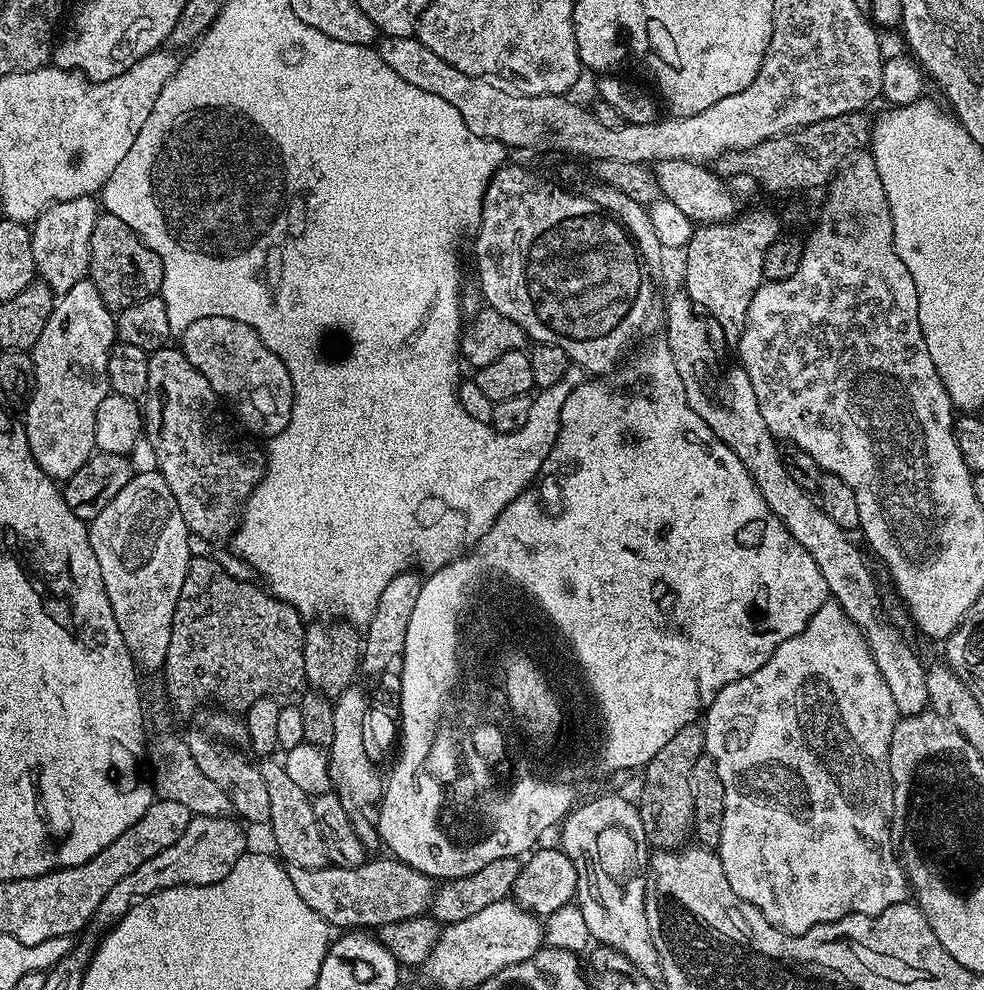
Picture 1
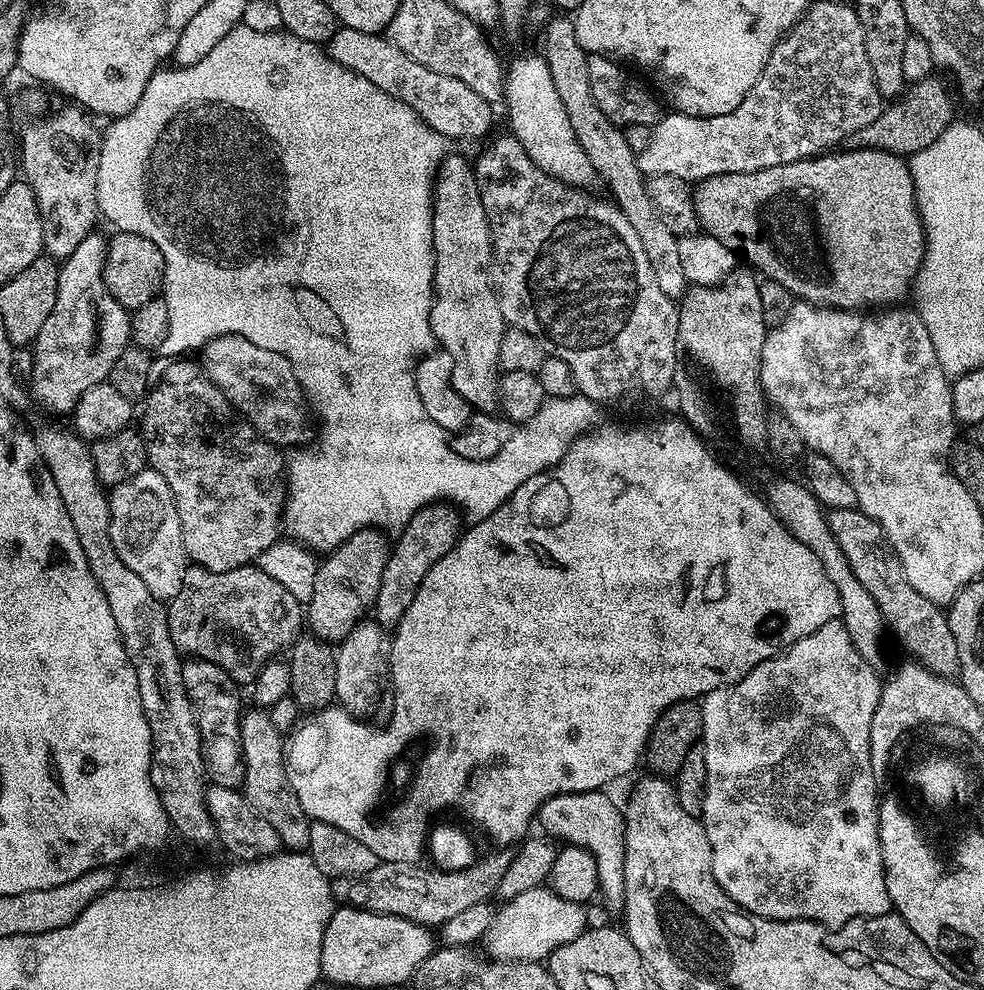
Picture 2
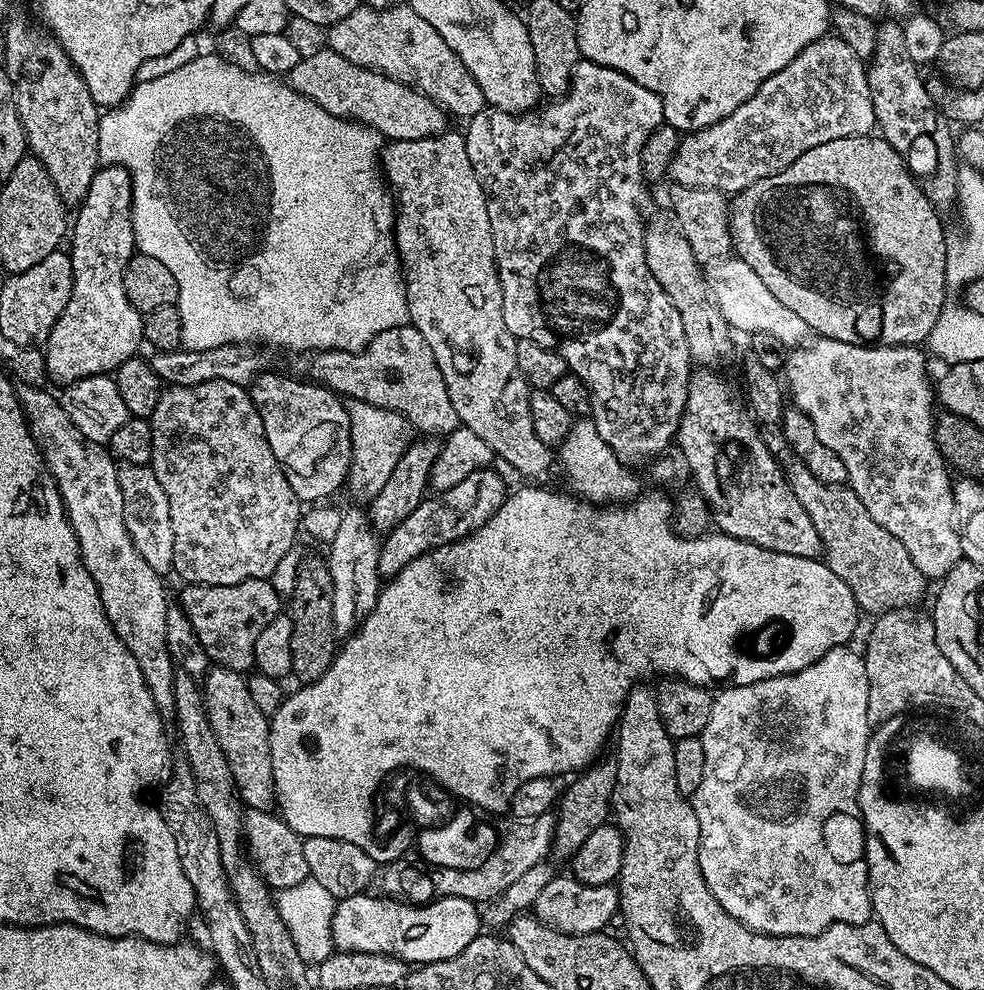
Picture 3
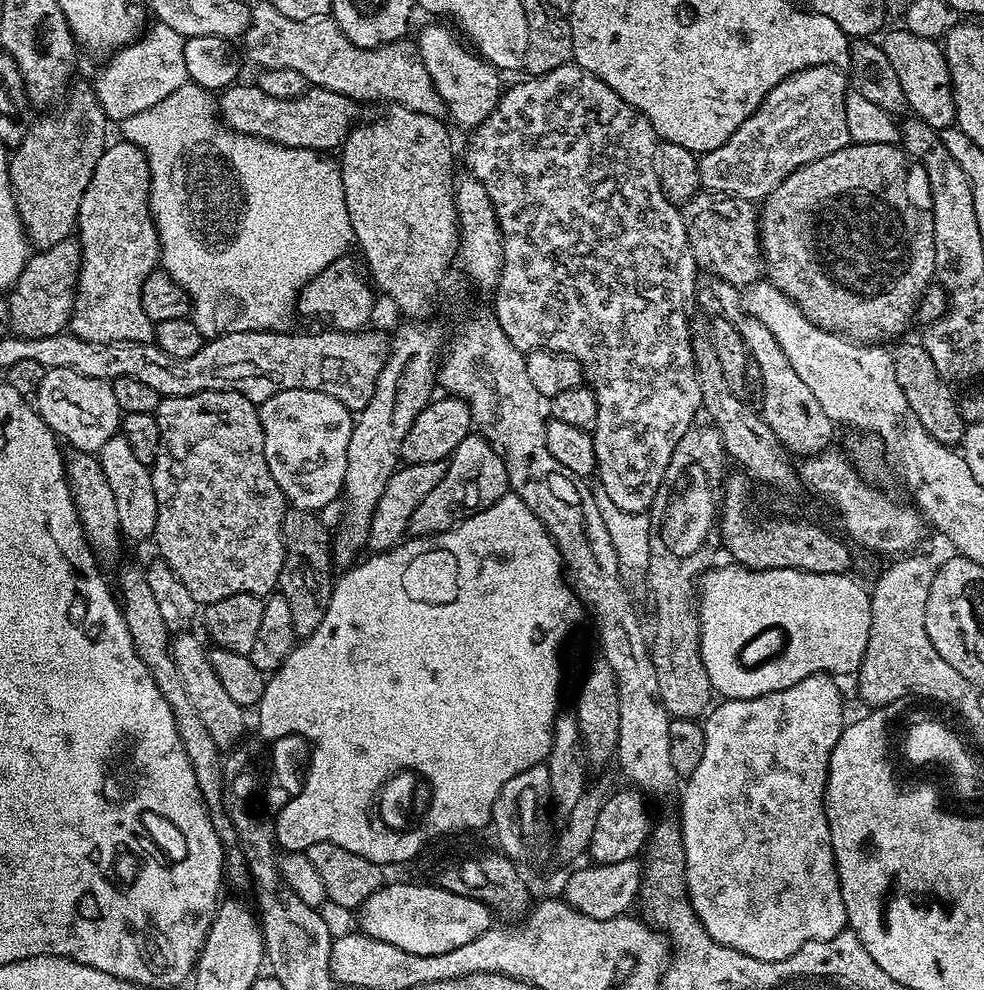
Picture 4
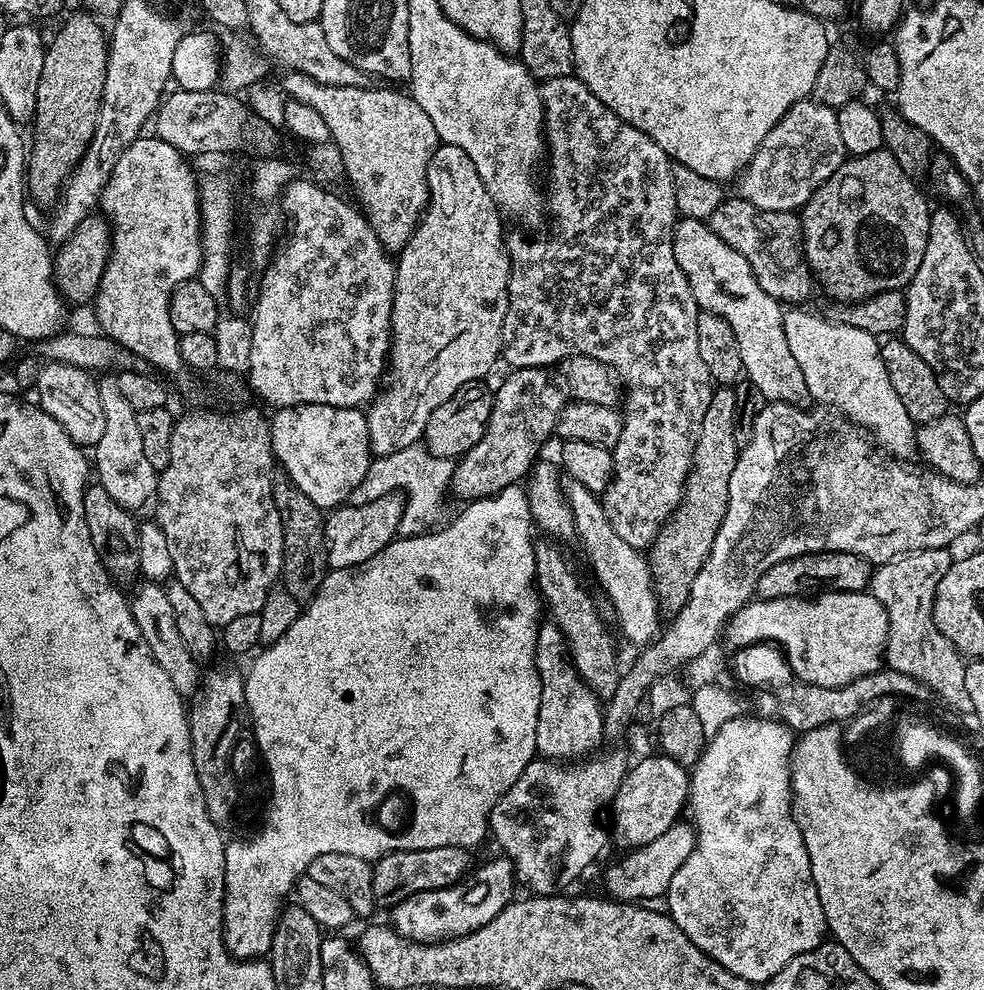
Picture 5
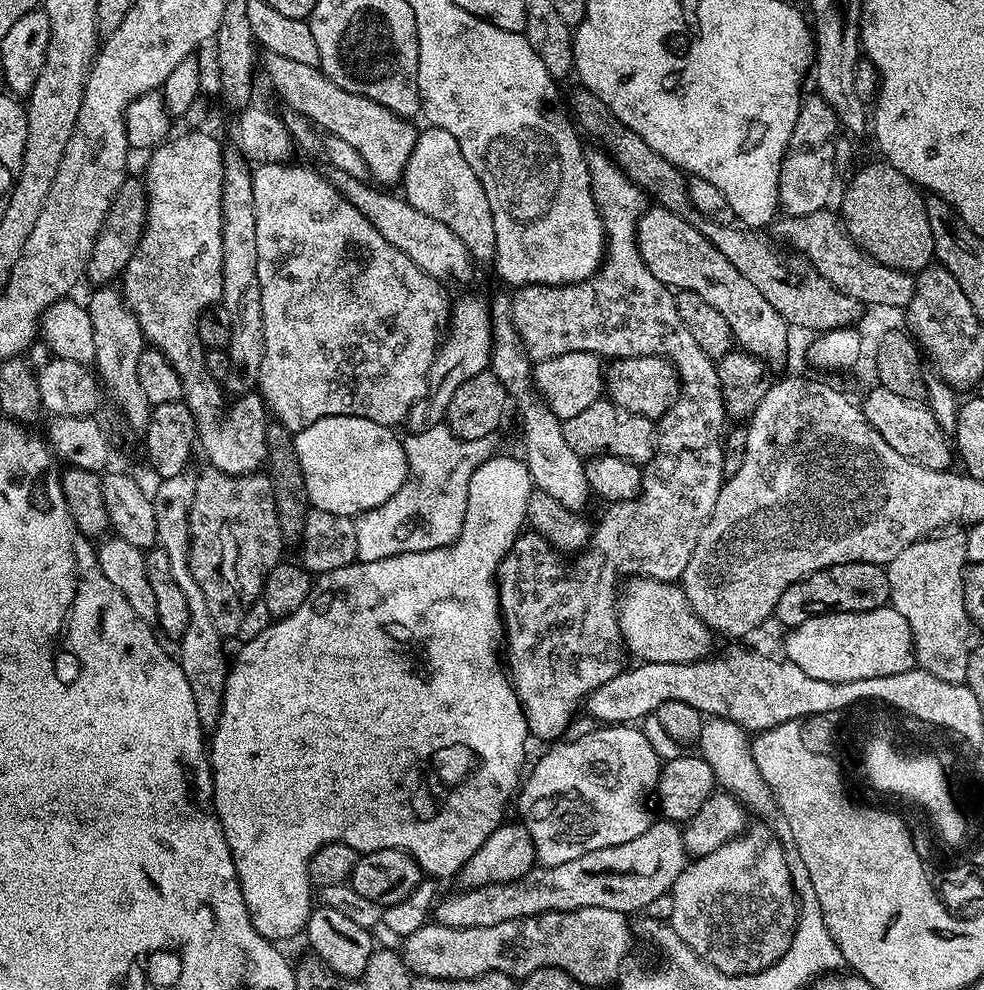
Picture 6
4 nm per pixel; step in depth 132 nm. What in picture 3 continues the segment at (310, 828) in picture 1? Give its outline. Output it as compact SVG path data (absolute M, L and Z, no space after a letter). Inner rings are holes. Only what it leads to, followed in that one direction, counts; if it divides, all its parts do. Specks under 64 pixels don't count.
M212 666L203 677L202 691L214 738L218 738L218 746L222 746L226 762L230 762L230 774L234 774L236 793L248 808L273 811L278 804L278 781L270 754L270 720L258 706L254 706L247 679L229 668Z

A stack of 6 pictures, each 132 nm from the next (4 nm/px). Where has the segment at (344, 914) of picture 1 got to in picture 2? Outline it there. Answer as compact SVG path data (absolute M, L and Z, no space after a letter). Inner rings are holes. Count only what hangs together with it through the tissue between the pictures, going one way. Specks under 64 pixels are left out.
M496 851L500 852L492 852L485 860L477 859L471 868L457 872L439 871L432 866L420 868L416 864L380 862L374 870L370 870L370 874L333 879L332 895L344 906L406 918L415 924L439 926L462 914L462 910L467 910L469 906L478 906L496 896L496 887L502 882L502 874L506 874L513 858L511 851Z

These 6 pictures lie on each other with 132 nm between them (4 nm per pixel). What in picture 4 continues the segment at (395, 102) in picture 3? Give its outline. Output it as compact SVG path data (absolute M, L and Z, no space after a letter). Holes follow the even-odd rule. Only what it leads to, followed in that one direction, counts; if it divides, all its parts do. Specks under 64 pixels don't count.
M237 82L225 88L218 96L218 115L233 132L257 136L259 140L270 140L284 148L312 148L315 152L339 149L357 123L357 101L349 96L331 92L325 88L309 87L304 95L294 100L270 98L258 86L252 88Z

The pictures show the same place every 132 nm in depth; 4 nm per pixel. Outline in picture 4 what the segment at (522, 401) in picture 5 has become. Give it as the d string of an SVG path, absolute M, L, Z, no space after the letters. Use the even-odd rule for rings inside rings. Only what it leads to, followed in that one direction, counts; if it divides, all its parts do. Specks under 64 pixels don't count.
M469 434L458 442L447 461L442 482L418 502L418 510L414 510L408 519L408 532L413 537L430 536L437 532L445 532L455 528L472 515L473 512L486 510L494 506L506 495L509 495L508 475L500 453L493 448L491 442L479 434Z

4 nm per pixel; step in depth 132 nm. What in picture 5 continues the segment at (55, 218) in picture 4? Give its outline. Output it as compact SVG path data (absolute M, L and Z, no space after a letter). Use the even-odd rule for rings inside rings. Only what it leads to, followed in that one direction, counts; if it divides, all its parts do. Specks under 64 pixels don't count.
M77 10L64 25L56 32L56 37L50 40L44 53L44 61L42 62L42 78L38 82L38 94L36 95L36 118L34 121L34 129L36 128L36 141L30 144L30 151L26 156L26 192L29 197L32 196L40 204L55 205L59 200L61 192L64 191L64 184L72 172L76 169L76 163L82 158L82 154L86 154L86 150L90 146L90 142L94 139L94 130L98 126L98 114L100 113L100 99L102 98L102 90L106 86L106 62L108 61L108 43L106 32L103 27L95 20L95 18L84 10Z

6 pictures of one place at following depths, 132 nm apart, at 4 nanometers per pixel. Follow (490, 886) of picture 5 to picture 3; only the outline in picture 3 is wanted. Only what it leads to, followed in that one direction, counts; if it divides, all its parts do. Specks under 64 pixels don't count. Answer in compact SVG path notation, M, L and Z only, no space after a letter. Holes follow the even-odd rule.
M383 894L372 895L351 896L337 903L332 923L332 942L339 951L382 954L402 960L409 966L423 966L446 958L454 958L454 954L462 954L462 950L466 950L466 946L470 946L470 942L474 942L474 938L481 935L481 909L466 898L441 896L433 899L431 901L433 904L420 904L421 902L389 900Z

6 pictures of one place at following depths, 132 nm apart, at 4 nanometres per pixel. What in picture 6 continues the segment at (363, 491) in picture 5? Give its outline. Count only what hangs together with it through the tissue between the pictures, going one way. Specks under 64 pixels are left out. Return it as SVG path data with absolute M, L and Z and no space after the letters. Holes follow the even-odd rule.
M447 423L431 425L422 429L420 432L413 432L403 437L404 453L406 454L406 462L408 463L408 477L404 479L404 485L398 490L398 494L394 494L386 503L377 508L371 508L369 512L363 512L362 515L355 517L356 537L358 538L358 546L356 547L356 560L359 562L378 562L382 558L394 558L398 554L410 554L411 552L425 552L426 550L434 550L435 548L444 548L448 544L453 544L458 538L458 534L464 525L466 518L466 506L468 505L468 487L470 486L470 478L474 474L474 470L478 470L478 466L489 456L497 451L495 435L486 438L478 438L477 440L467 440L466 438L458 438L458 434L454 434L448 429Z

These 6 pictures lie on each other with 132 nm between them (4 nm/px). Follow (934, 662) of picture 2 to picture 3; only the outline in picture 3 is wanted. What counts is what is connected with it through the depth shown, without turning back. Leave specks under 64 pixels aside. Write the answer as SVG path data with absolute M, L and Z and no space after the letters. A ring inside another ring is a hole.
M768 430L763 433L770 454L780 464L784 476L790 482L790 490L798 494L798 502L810 514L810 522L814 522L814 530L818 530L818 538L822 538L824 547L823 559L850 586L850 594L854 594L857 609L864 608L871 614L892 612L895 608L912 608L920 600L920 591L926 585L926 577L914 566L914 558L874 518L870 518L870 510L862 506L862 498L854 494L848 484L827 484L818 482L810 470L806 470L806 462L790 450L783 432Z

